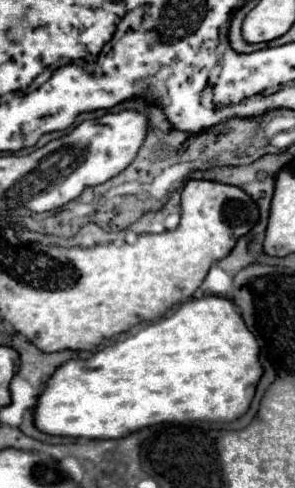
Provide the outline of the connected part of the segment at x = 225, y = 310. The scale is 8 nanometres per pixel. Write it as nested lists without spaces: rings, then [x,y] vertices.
[[[208,295],[184,301],[170,317],[152,323],[136,335],[118,339],[90,359],[72,359],[60,365],[38,397],[34,419],[44,433],[88,439],[120,439],[154,423],[230,423],[250,409],[262,373],[258,341],[248,331],[238,307],[230,299]]]

